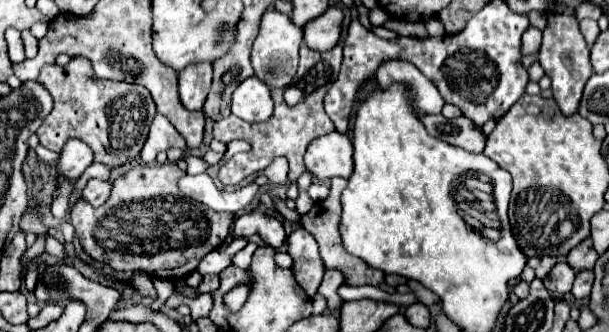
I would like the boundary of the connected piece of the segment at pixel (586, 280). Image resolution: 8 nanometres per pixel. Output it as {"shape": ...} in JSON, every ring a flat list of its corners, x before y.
{"shape":[[579,271,573,283,573,295,577,299,585,299,591,293,591,285,593,285,593,271]]}

